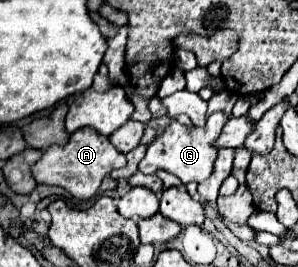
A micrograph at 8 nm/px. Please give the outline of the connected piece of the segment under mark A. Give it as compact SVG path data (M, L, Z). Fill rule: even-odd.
M91 127L77 129L67 145L51 145L43 151L43 157L33 165L33 177L37 183L45 185L59 185L67 189L75 199L89 199L99 189L105 175L113 169L125 167L127 159L121 151L117 151L109 139Z

